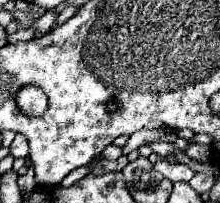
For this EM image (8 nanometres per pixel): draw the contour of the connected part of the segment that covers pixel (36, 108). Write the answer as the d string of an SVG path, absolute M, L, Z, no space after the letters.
M23 87L17 93L17 105L25 115L39 117L43 111L47 111L47 95L39 87Z

